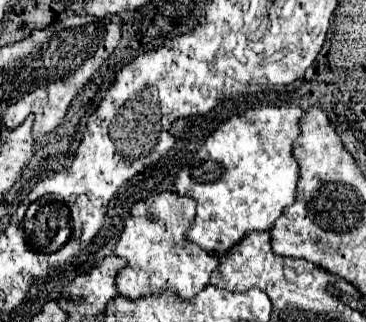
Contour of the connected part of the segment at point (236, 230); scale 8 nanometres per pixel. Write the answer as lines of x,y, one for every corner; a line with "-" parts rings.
251,107
241,115
233,115
225,123
221,123
197,149
195,159
197,167
191,171
179,171
175,179
175,191
179,195
193,197
197,201
197,217
193,227
189,229
189,239
197,243
201,249
209,253
217,253
225,257
247,233
253,231
269,231
273,223
281,217
283,209
291,205
297,197
297,179
299,165
293,155
293,143
299,137
299,119
303,111
301,107

